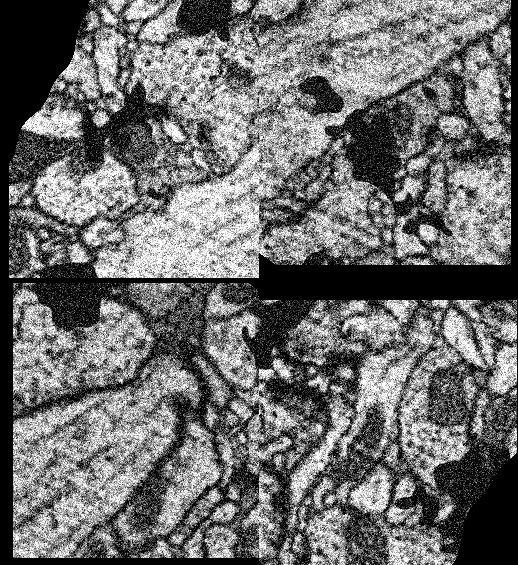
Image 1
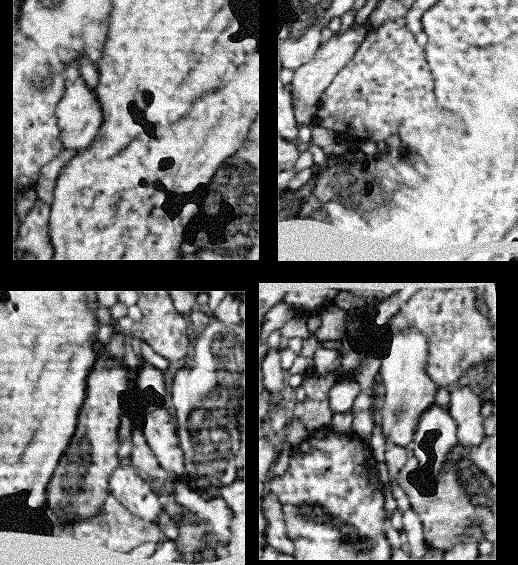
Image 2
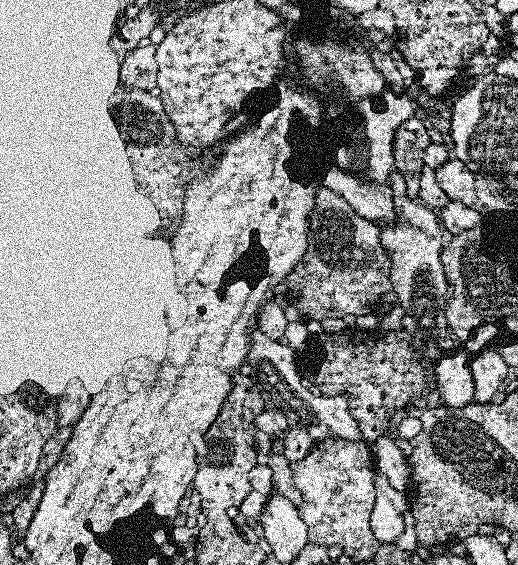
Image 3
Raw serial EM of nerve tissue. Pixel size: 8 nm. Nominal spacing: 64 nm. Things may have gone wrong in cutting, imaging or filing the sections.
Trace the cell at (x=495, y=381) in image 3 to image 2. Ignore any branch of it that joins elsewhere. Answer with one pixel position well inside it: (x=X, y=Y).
(x=465, y=407)

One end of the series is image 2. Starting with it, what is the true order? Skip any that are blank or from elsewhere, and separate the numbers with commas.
2, 1, 3

